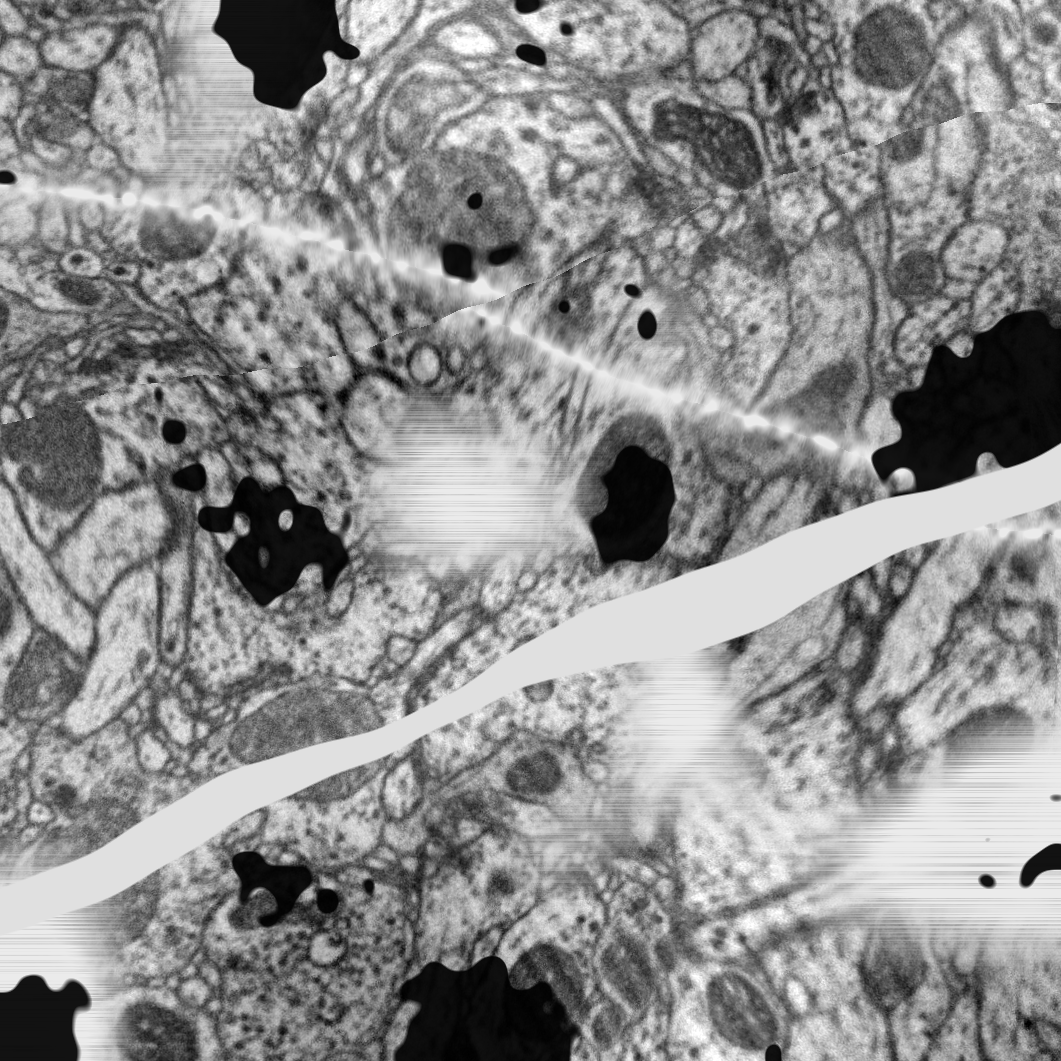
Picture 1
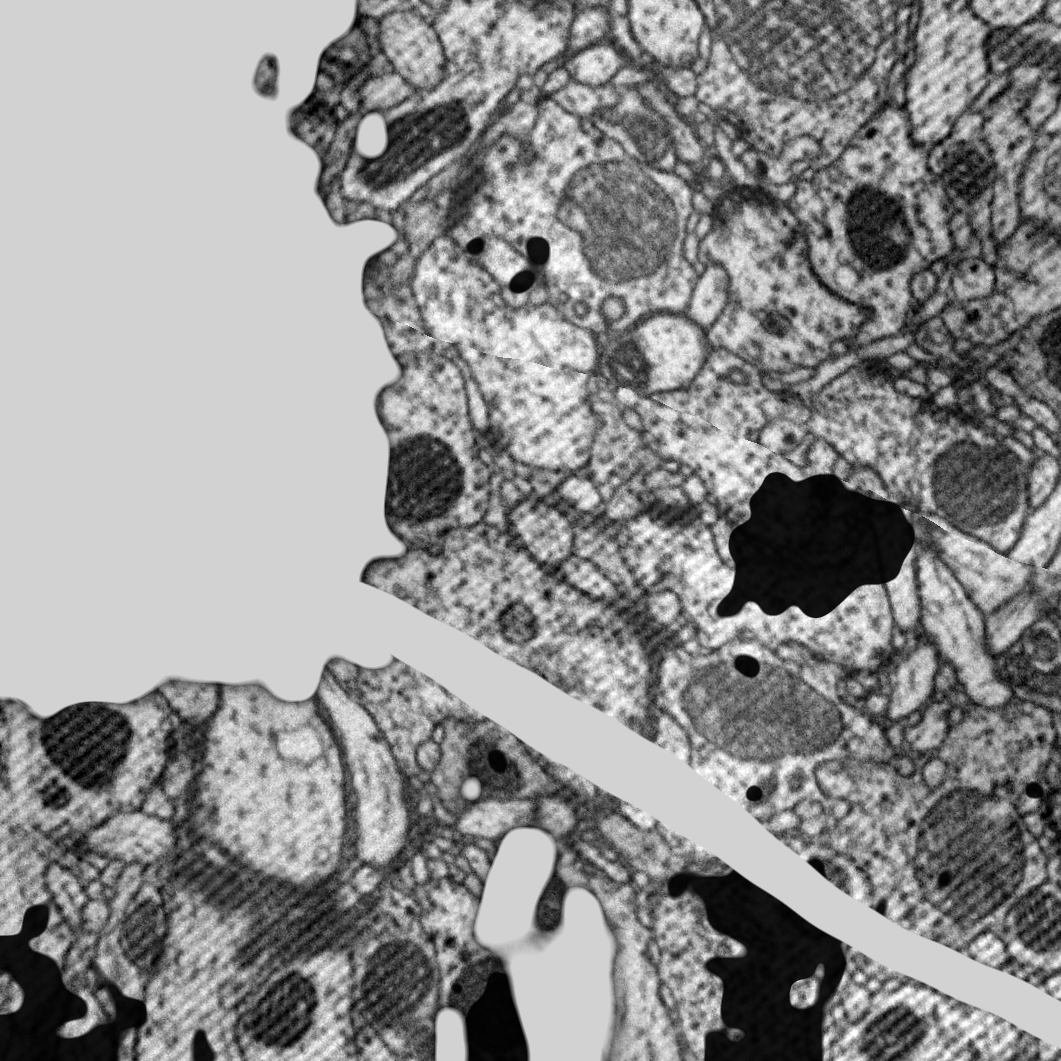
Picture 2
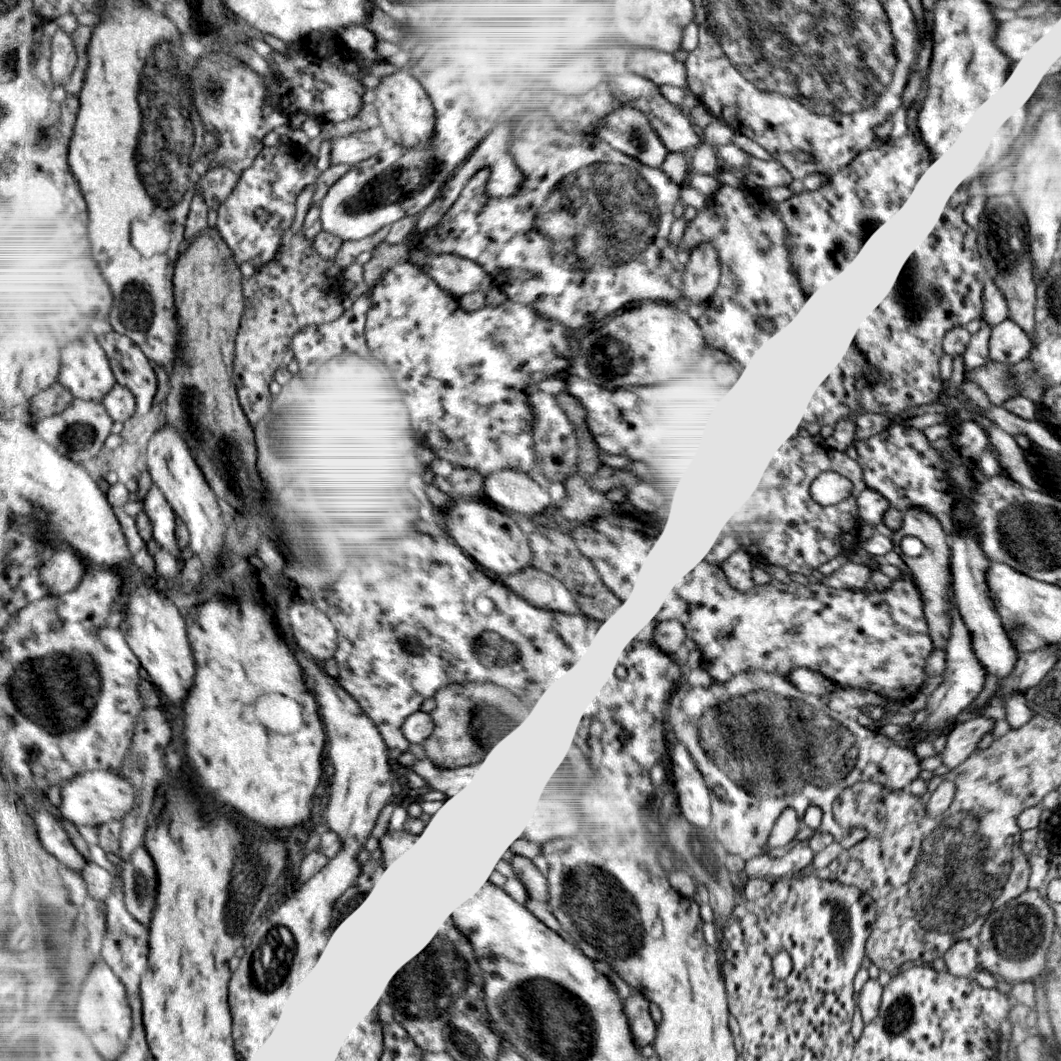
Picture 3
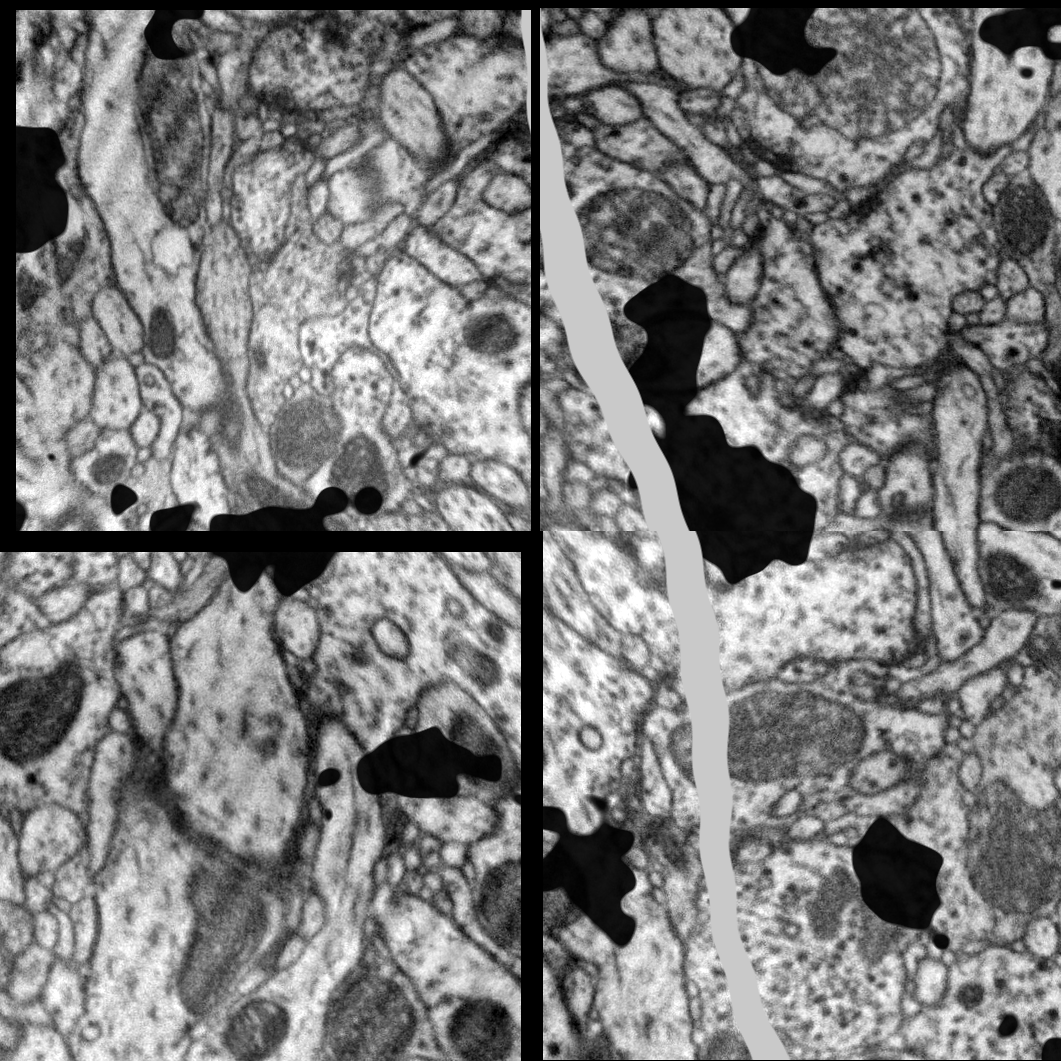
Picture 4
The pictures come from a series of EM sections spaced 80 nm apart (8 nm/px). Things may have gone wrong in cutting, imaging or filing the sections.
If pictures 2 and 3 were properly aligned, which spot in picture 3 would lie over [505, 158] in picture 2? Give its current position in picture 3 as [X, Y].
[478, 187]

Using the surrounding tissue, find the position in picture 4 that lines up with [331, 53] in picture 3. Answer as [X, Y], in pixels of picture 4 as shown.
[325, 38]

